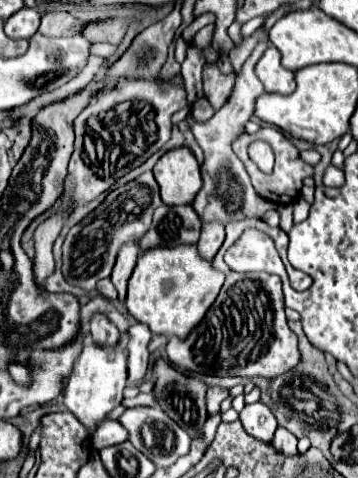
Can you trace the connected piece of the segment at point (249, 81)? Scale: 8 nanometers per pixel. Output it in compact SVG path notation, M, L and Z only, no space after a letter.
M263 39L257 43L257 47L253 49L251 57L243 63L241 71L235 75L235 87L233 93L229 95L227 103L213 115L211 121L207 123L195 123L193 117L189 115L187 121L193 127L193 135L197 139L197 143L201 145L203 153L205 153L205 163L201 165L201 175L203 175L203 187L197 193L195 201L193 201L193 209L197 211L197 215L203 221L235 221L235 219L247 219L247 217L255 217L255 189L251 185L251 179L243 167L243 163L237 159L237 155L231 149L231 143L235 141L237 135L243 133L243 125L249 121L249 117L253 115L253 105L255 99L265 93L261 81L255 75L255 63L259 61L259 57L263 55L263 51L271 45L269 39Z

